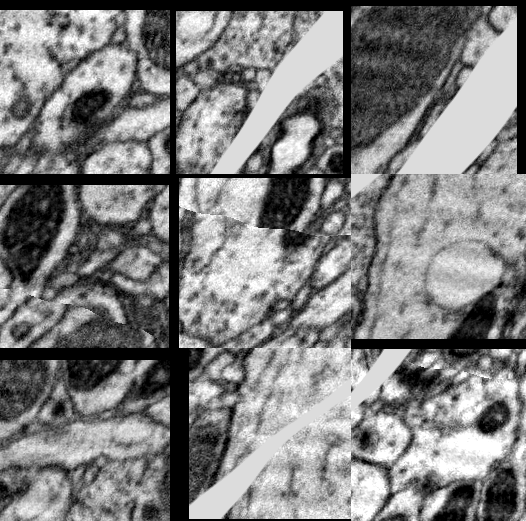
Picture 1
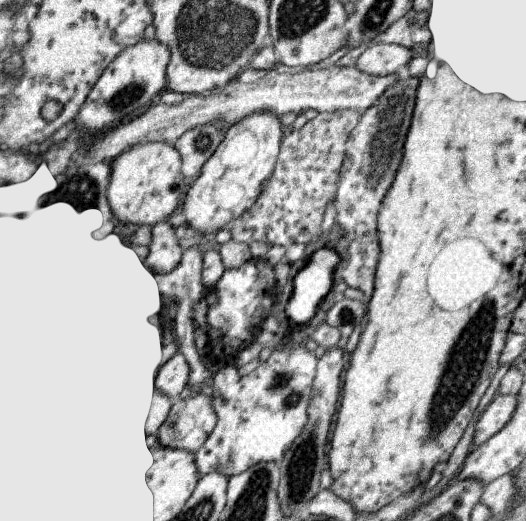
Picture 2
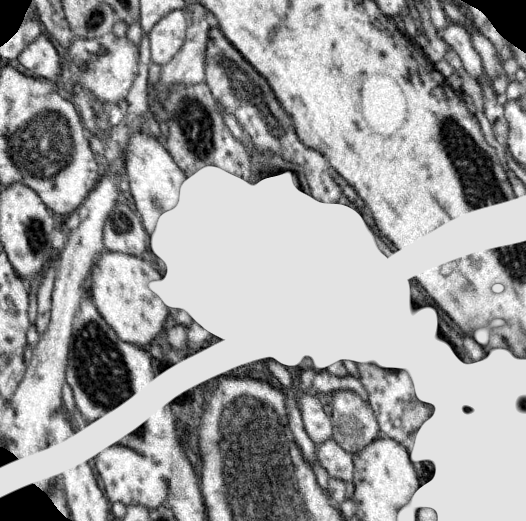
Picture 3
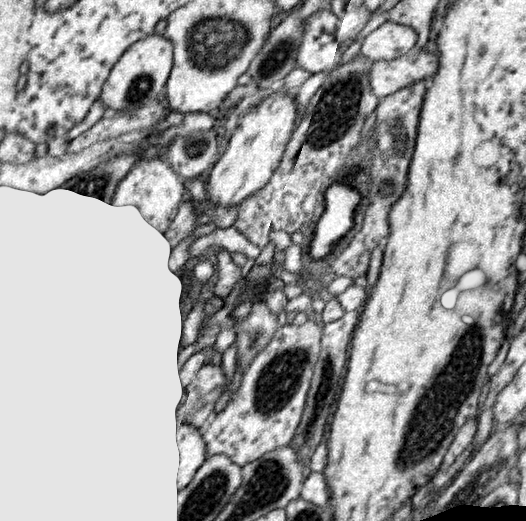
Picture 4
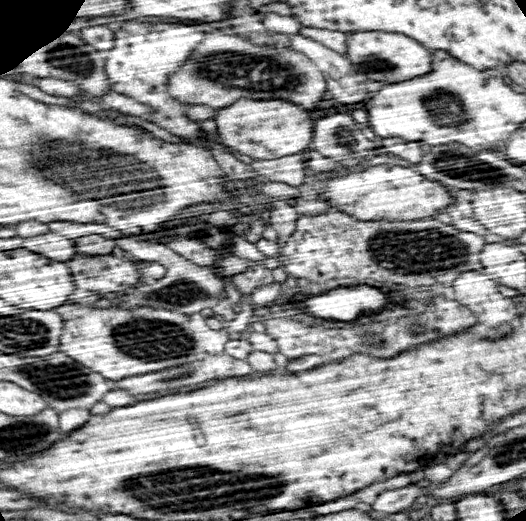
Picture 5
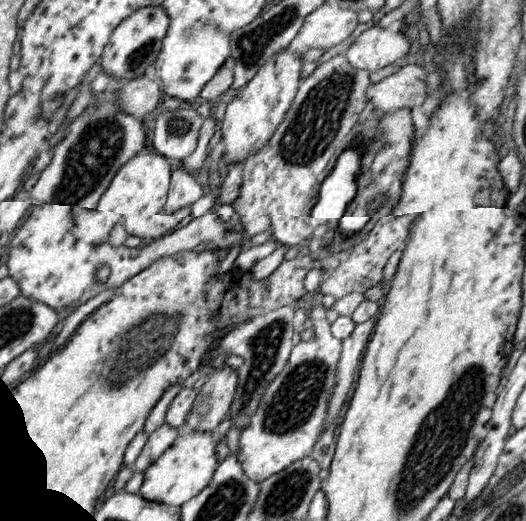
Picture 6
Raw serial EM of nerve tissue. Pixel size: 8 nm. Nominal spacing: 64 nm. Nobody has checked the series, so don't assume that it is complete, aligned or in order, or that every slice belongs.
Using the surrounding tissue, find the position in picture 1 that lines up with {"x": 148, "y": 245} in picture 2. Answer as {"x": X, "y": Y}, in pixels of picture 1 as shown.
{"x": 121, "y": 246}

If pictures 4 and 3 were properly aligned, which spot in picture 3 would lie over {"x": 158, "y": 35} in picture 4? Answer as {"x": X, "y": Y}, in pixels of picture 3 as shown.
{"x": 1, "y": 184}

